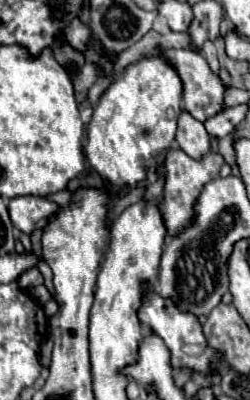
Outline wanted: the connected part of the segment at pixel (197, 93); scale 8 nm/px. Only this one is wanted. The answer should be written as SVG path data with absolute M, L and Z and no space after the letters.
M161 50L167 62L177 70L183 84L183 110L205 122L223 108L225 86L209 70L205 58L191 50Z

